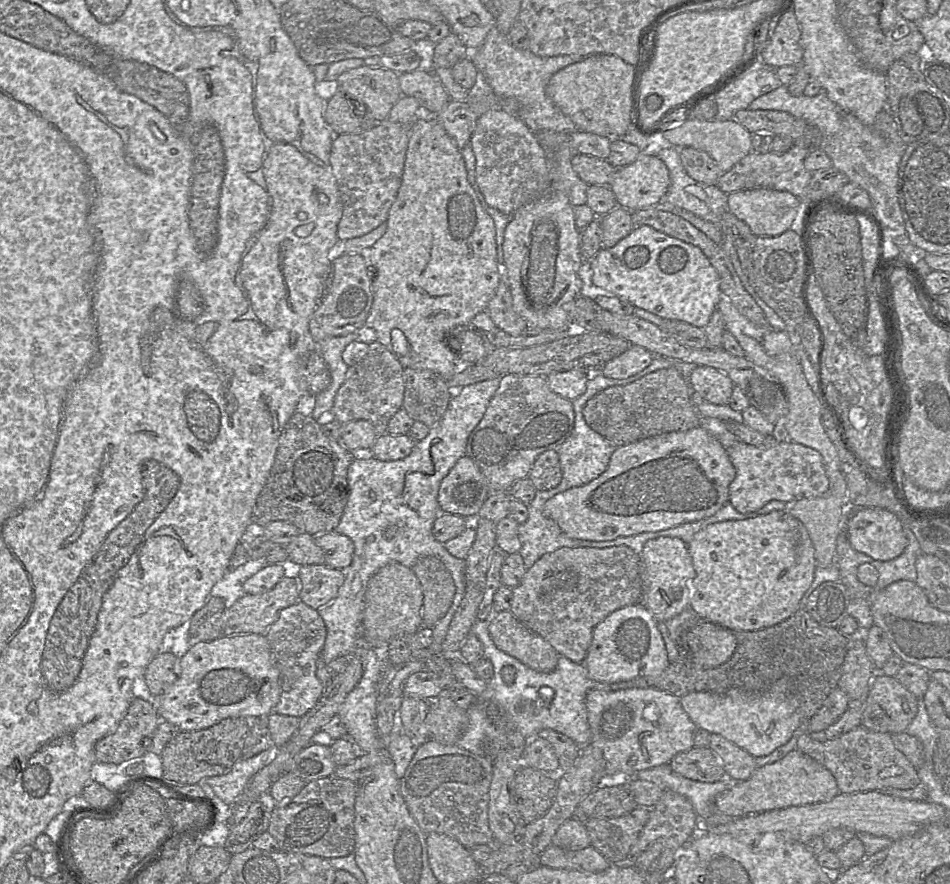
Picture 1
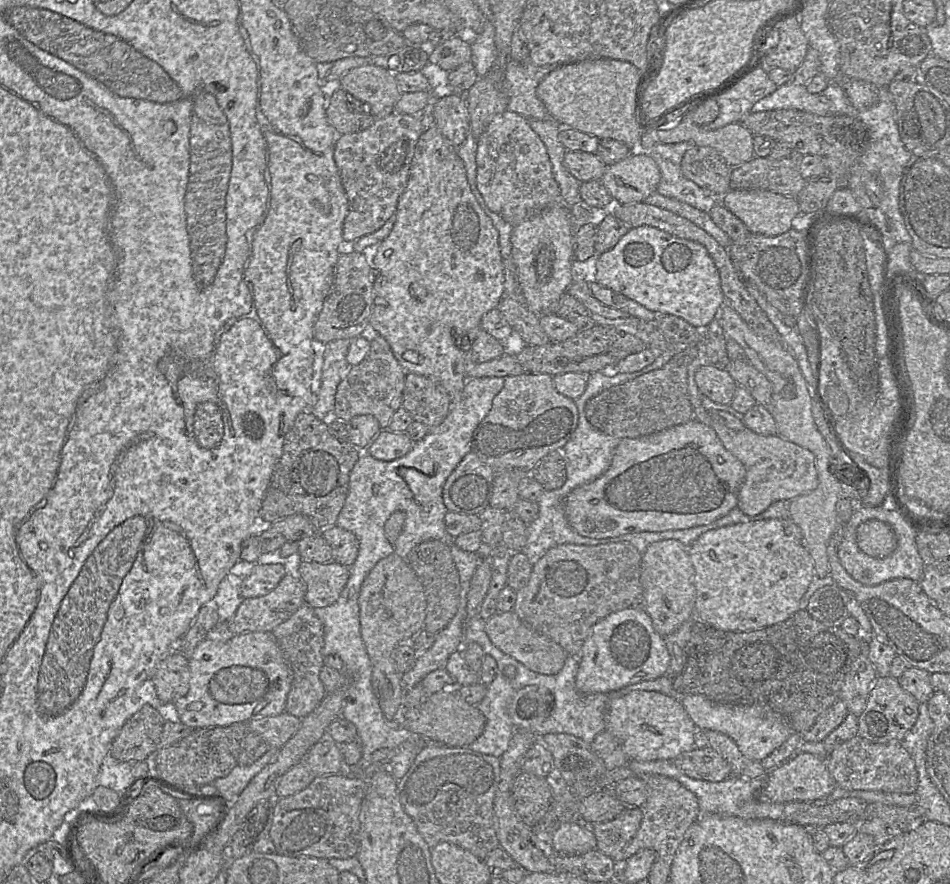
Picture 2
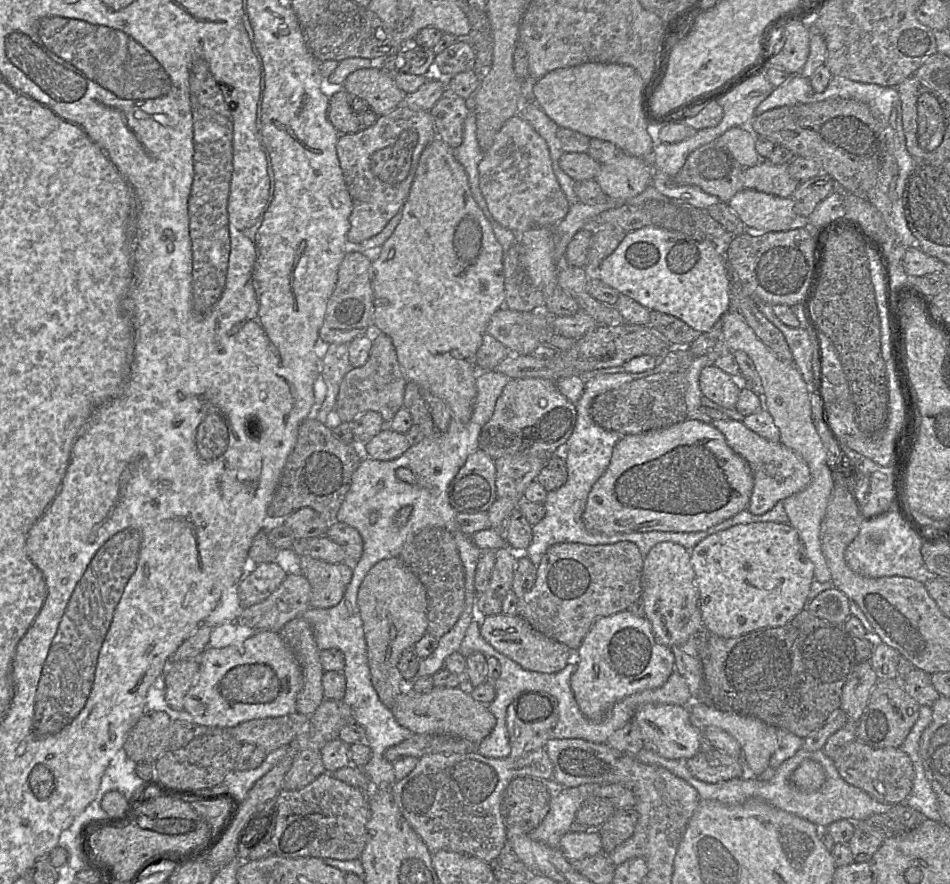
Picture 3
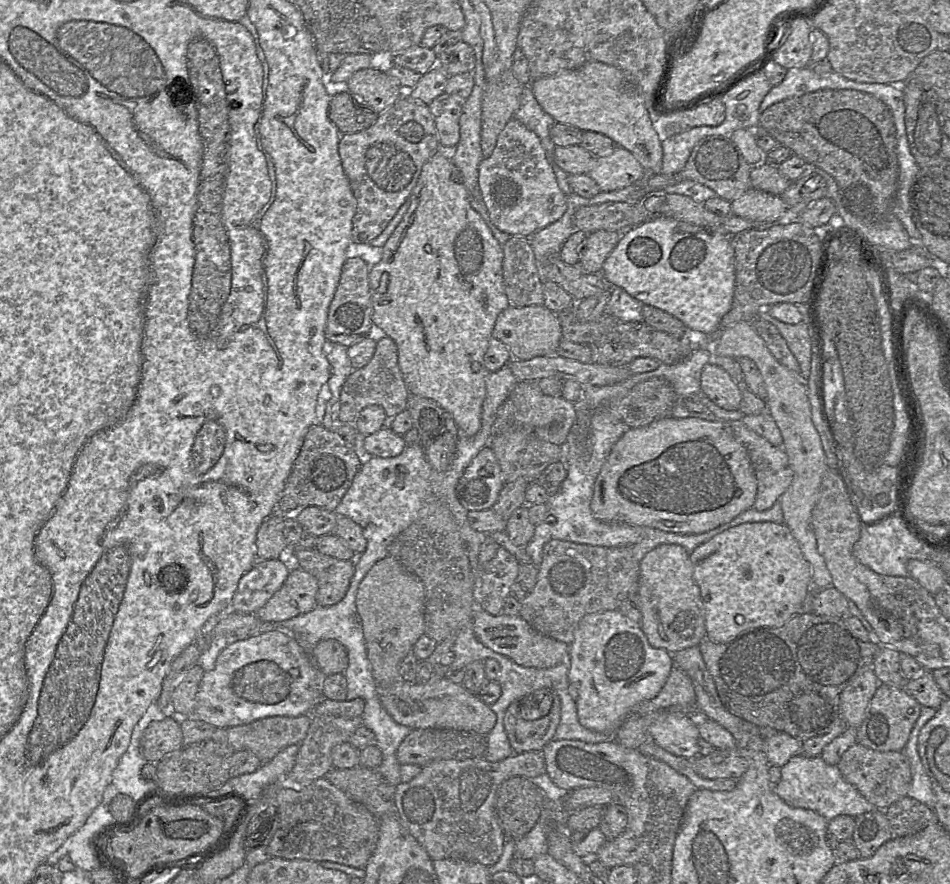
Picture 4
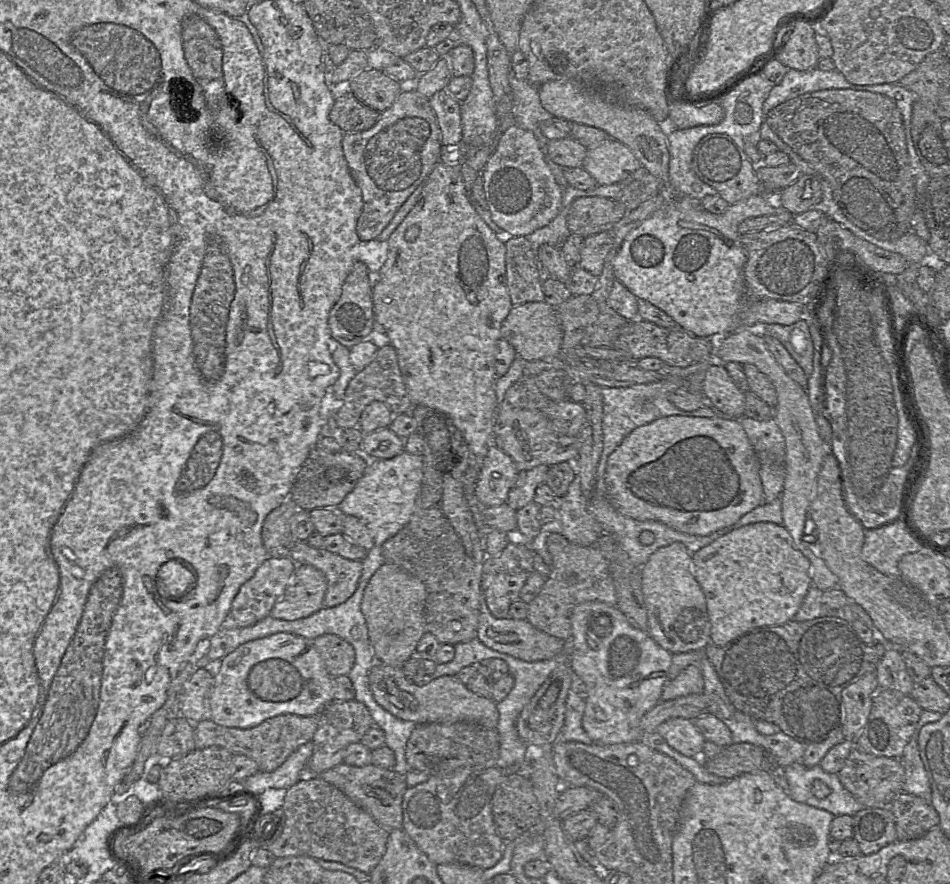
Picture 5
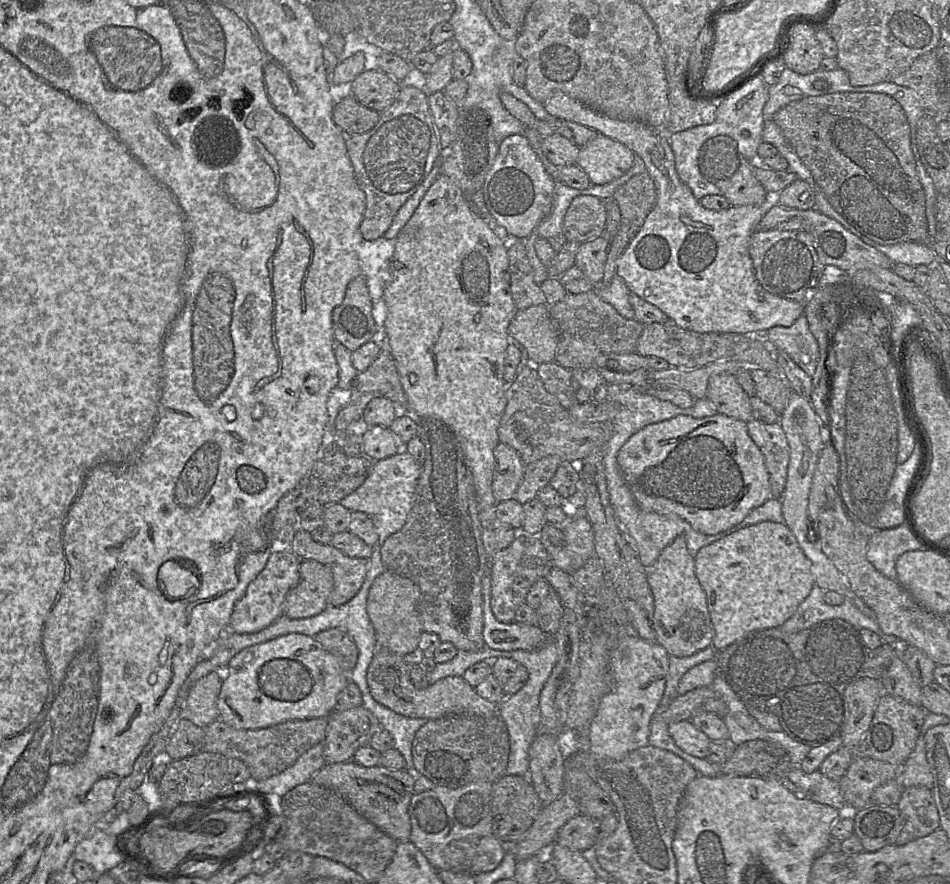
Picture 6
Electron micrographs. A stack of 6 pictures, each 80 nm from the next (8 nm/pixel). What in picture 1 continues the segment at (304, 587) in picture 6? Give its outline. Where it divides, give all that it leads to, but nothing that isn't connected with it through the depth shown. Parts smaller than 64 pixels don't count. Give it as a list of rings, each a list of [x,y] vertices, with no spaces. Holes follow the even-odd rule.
[[[283,577],[275,587],[262,594],[245,594],[231,607],[205,623],[199,630],[194,643],[212,641],[218,638],[245,634],[265,634],[268,628],[278,620],[280,613],[299,602],[299,581],[296,578]]]

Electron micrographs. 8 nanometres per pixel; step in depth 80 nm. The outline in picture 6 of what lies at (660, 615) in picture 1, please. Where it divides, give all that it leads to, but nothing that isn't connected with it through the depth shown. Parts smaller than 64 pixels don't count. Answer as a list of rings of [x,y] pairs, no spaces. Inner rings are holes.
[[[676,537],[672,543],[661,551],[652,567],[647,569],[647,581],[654,600],[656,642],[666,649],[669,656],[676,657],[688,657],[712,646],[713,625],[707,606],[706,594],[696,577],[694,558],[688,552],[684,537]]]

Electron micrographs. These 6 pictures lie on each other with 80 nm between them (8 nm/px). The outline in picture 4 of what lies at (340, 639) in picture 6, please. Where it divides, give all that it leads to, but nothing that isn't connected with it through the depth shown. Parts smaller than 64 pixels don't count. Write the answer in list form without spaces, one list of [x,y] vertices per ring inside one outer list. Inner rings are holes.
[[[334,639],[322,640],[316,644],[312,651],[312,659],[326,676],[344,673],[349,662],[345,646]]]

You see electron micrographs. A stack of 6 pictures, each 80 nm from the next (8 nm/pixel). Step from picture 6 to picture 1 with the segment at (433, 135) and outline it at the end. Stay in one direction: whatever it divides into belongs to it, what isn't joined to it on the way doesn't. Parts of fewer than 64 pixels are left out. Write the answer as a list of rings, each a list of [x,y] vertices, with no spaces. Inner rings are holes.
[[[386,119],[364,132],[334,135],[330,164],[343,205],[339,240],[363,236],[386,222],[401,185],[410,126]]]

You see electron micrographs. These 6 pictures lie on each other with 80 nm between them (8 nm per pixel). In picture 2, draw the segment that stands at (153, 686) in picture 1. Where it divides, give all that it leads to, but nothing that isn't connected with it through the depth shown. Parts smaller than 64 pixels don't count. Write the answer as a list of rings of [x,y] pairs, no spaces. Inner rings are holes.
[[[169,653],[158,664],[151,680],[154,684],[158,698],[164,702],[174,702],[177,697],[181,697],[188,691],[190,678],[189,657],[182,653]]]

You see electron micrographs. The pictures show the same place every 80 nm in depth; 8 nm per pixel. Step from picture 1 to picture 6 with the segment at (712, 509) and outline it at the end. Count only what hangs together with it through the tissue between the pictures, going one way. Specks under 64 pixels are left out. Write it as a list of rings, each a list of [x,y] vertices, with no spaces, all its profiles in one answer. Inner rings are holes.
[[[720,413],[704,418],[678,415],[647,425],[622,446],[617,462],[642,509],[676,514],[706,535],[739,524],[771,497],[764,457],[749,436],[747,422]]]

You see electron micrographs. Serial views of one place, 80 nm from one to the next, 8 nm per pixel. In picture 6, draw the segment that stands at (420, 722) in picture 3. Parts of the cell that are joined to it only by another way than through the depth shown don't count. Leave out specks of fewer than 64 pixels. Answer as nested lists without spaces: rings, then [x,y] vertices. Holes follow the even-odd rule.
[[[378,648],[375,651],[367,670],[367,684],[376,702],[405,717],[424,718],[428,720],[453,714],[475,714],[484,715],[486,717],[492,717],[498,714],[498,705],[481,698],[475,692],[474,688],[462,677],[449,676],[430,684],[425,689],[415,688],[409,676],[410,660],[414,660],[414,658],[403,657],[386,648]]]

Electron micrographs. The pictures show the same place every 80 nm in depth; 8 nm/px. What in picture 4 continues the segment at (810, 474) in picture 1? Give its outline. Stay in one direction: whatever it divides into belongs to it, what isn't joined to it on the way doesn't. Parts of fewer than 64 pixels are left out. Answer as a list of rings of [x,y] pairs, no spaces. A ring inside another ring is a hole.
[[[742,420],[728,423],[736,439],[746,447],[757,478],[758,489],[753,508],[758,511],[767,510],[782,496],[792,482],[793,470],[790,467],[787,454],[782,447],[773,446],[765,438],[747,428]]]

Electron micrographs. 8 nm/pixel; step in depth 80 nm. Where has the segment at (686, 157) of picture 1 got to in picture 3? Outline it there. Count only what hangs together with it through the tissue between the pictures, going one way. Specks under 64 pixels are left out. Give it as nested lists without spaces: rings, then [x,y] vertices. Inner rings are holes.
[[[719,139],[694,150],[687,158],[682,169],[673,177],[673,184],[678,186],[696,186],[705,193],[716,196],[720,202],[728,203],[735,194],[744,189],[744,168],[734,159]]]

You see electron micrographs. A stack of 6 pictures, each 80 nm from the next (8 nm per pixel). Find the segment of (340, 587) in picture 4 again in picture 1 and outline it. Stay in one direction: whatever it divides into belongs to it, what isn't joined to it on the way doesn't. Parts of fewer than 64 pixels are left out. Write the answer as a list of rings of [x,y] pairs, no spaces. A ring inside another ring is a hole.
[[[324,564],[301,566],[299,601],[318,610],[336,597],[345,580],[345,571]]]

